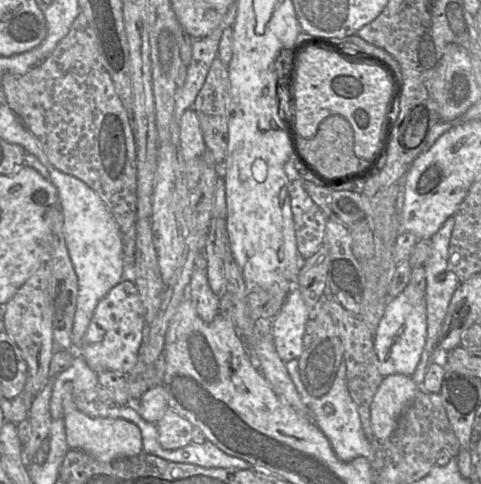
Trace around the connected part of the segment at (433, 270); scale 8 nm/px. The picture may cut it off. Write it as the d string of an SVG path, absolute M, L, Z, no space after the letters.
M451 216L443 223L438 232L432 236L432 254L423 265L426 273L425 299L427 311L427 338L421 355L421 359L417 365L415 372L411 376L414 382L419 386L421 386L424 381L426 370L429 366L429 357L433 352L437 339L440 335L440 331L442 329L442 324L447 313L450 300L459 284L461 284L456 274L448 270L449 243L454 224L455 218L454 216Z

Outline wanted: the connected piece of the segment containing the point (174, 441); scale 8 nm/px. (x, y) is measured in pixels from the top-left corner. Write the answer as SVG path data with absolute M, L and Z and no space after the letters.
M166 408L156 423L158 441L165 450L175 450L190 444L193 425L185 418Z

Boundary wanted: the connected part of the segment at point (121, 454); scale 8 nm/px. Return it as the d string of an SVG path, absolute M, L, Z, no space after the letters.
M69 391L63 395L62 407L66 442L70 449L82 450L102 463L142 453L141 432L134 423L124 419L91 418L77 409Z

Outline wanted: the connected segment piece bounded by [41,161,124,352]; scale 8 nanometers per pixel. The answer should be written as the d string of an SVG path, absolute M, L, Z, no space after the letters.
M50 161L41 163L48 170L50 181L58 192L59 207L64 215L65 242L77 276L78 292L71 344L74 352L79 352L97 304L124 278L123 241L112 213L91 187L82 180L58 170Z

